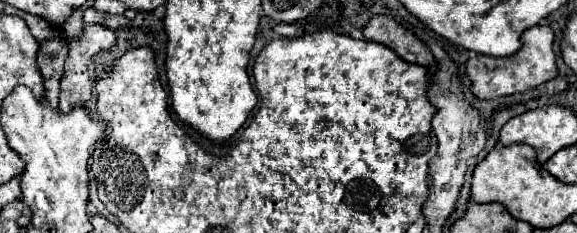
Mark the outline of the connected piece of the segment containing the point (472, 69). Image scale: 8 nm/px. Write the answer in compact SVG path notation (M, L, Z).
M532 26L522 34L522 47L516 54L506 58L490 58L490 56L474 56L466 62L466 76L472 82L472 94L476 98L500 98L516 92L524 92L530 88L536 88L548 80L552 80L558 74L556 58L554 58L554 32L544 26Z

